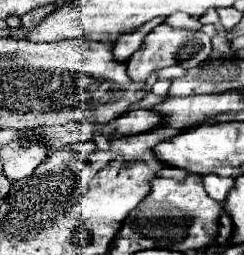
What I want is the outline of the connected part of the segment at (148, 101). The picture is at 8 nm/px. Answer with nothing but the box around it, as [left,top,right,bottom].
[129,92,165,111]

